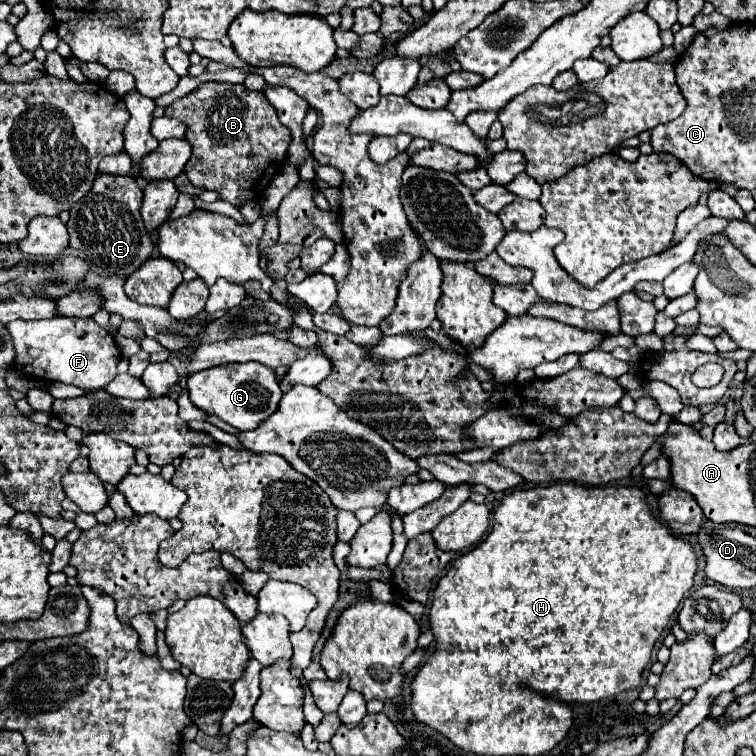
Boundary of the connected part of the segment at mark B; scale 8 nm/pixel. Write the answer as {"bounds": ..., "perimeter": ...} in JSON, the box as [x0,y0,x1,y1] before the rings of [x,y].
{"bounds":[167,84,291,208],"perimeter":[[[203,84],[199,90],[193,90],[185,98],[175,100],[167,106],[167,116],[181,120],[187,126],[185,138],[193,146],[193,154],[185,164],[185,174],[195,188],[213,190],[219,194],[221,200],[227,200],[235,208],[239,208],[247,200],[259,202],[263,198],[265,188],[271,184],[273,176],[283,166],[287,156],[287,148],[291,144],[291,130],[279,124],[275,110],[267,100],[263,100],[263,92],[247,90],[243,84]]]}

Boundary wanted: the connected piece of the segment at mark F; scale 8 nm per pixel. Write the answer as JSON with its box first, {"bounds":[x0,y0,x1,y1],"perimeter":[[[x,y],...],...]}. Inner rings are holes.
{"bounds":[7,318,121,390],"perimeter":[[[49,318],[49,320],[15,320],[7,324],[13,338],[13,368],[29,378],[43,382],[65,382],[85,390],[101,390],[117,376],[121,350],[115,338],[95,324],[93,318]]]}

